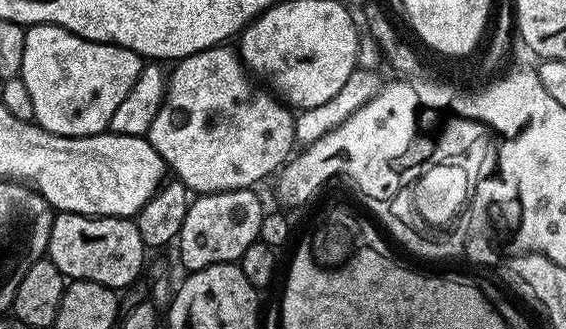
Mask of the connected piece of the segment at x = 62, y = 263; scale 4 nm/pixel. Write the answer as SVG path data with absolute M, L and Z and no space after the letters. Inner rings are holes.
M58 212L53 218L47 257L65 279L90 281L122 291L141 273L147 248L136 220L128 217L88 217L82 213Z

